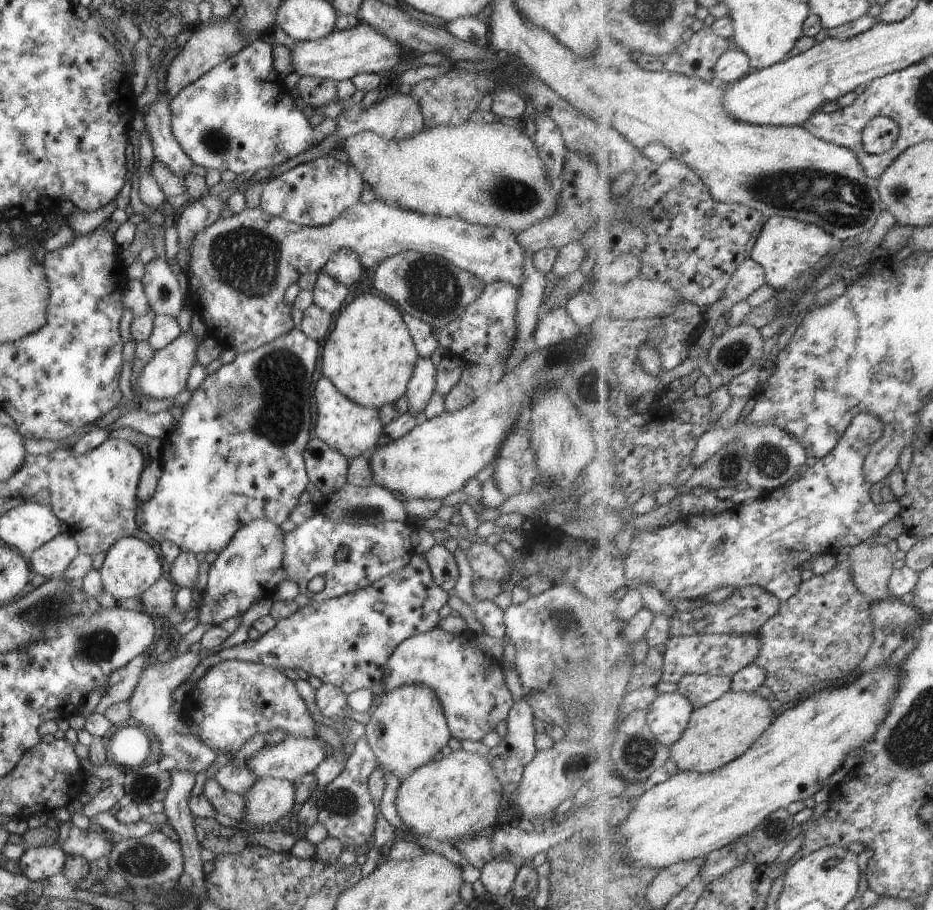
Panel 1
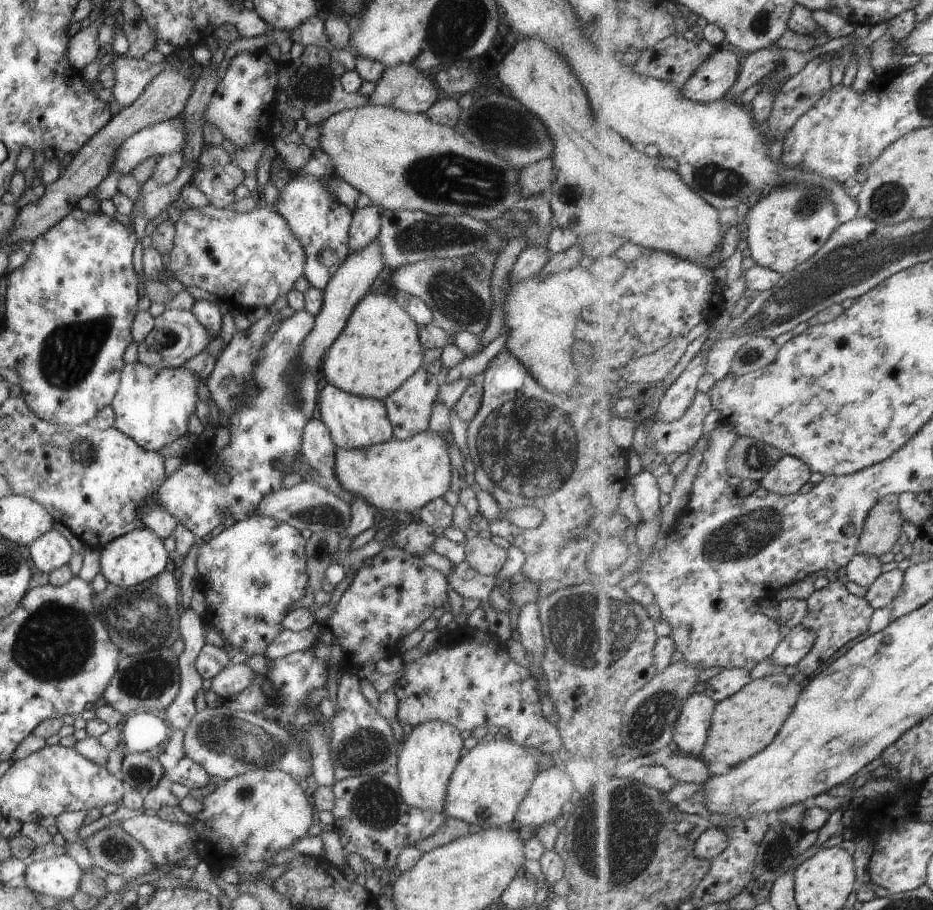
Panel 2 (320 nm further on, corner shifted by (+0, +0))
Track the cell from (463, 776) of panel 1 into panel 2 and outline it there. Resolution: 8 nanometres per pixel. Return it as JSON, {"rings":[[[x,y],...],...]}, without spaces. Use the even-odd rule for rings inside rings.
{"rings":[[[511,738],[477,743],[455,765],[446,786],[445,816],[466,822],[472,829],[498,827],[514,820],[519,803],[538,773],[542,752],[517,744]]]}

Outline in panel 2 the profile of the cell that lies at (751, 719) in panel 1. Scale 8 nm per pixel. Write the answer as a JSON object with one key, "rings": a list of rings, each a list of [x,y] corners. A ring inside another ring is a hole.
{"rings":[[[783,673],[752,680],[737,694],[716,704],[712,730],[709,731],[708,743],[701,757],[707,763],[723,762],[733,766],[763,752],[788,722],[803,692],[804,689],[793,682],[791,676]]]}

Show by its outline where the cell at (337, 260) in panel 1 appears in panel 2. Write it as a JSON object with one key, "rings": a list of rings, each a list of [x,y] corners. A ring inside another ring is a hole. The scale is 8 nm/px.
{"rings":[[[373,204],[353,210],[347,239],[350,251],[363,248],[370,240],[376,238],[382,210],[380,206]]]}

